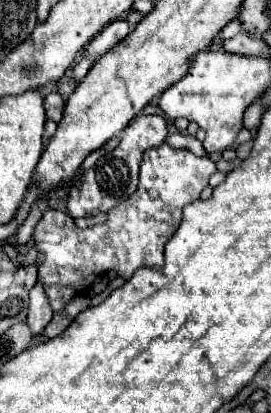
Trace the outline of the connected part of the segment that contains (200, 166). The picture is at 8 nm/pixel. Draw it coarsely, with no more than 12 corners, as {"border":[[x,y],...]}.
{"border":[[164,144],[136,194],[80,230],[48,208],[38,284],[64,310],[112,268],[164,266],[216,164]]}

